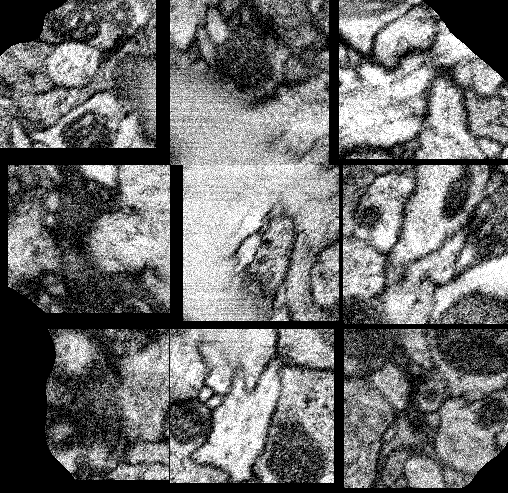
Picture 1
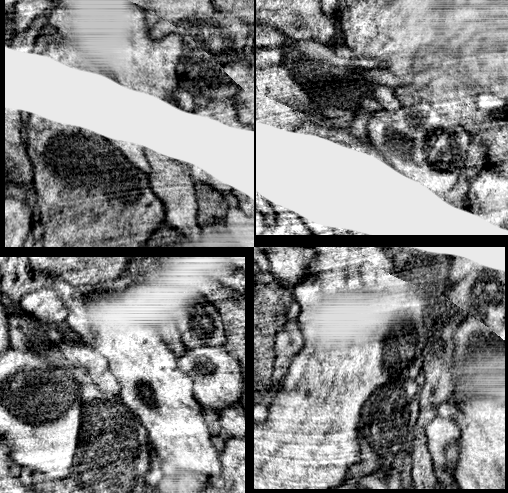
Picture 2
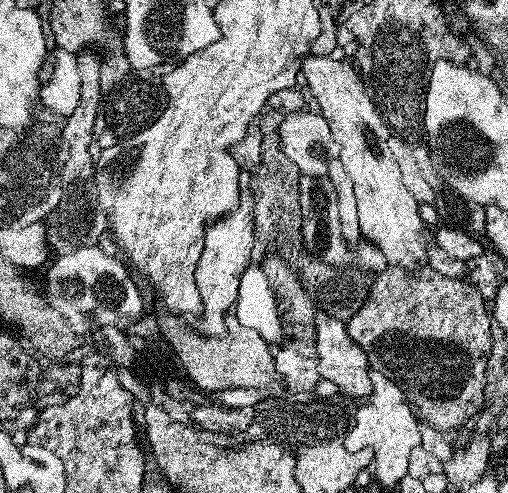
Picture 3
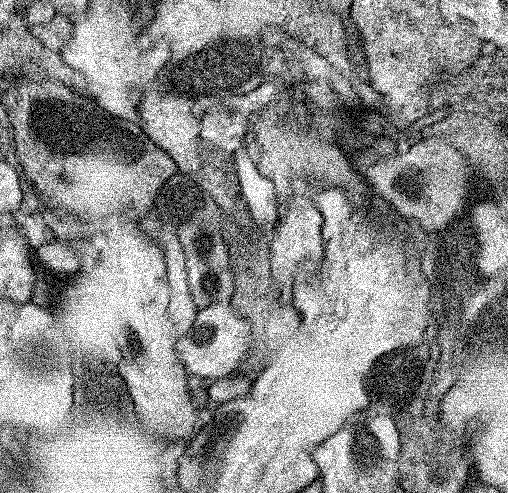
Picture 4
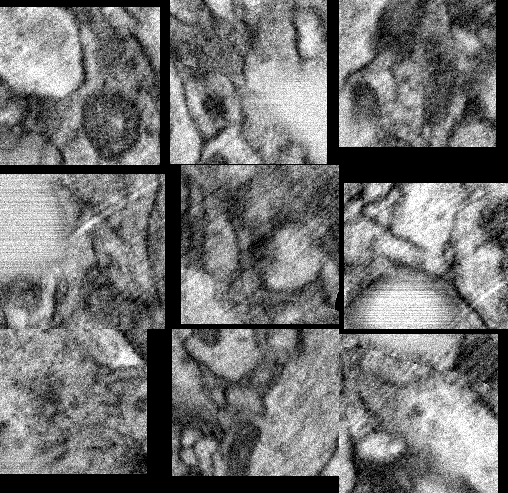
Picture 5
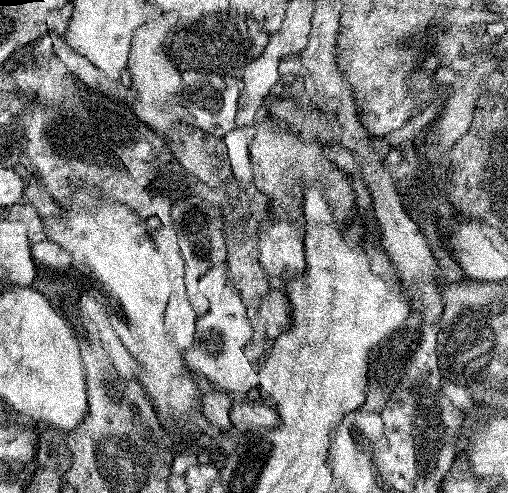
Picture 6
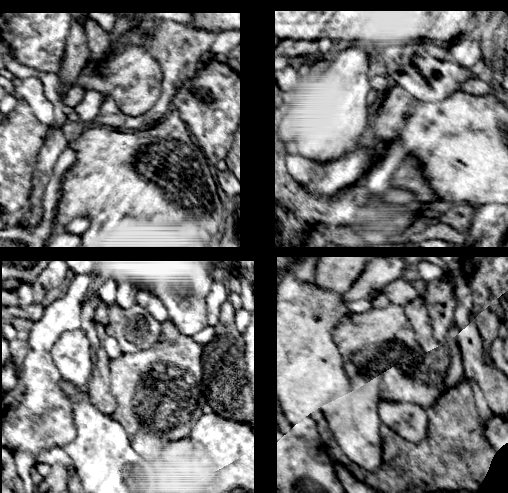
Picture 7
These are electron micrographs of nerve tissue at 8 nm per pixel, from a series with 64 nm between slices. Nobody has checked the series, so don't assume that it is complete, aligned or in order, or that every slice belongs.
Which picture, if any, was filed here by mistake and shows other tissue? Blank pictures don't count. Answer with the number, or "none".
7

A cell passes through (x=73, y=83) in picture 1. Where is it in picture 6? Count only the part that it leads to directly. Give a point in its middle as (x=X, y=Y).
(x=479, y=261)

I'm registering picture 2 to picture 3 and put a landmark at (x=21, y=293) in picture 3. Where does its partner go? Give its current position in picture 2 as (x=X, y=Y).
(x=490, y=141)

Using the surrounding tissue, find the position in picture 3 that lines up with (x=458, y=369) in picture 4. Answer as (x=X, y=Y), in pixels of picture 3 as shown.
(x=65, y=140)

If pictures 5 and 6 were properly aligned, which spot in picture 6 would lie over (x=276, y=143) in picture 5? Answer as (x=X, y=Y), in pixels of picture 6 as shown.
(x=254, y=289)

